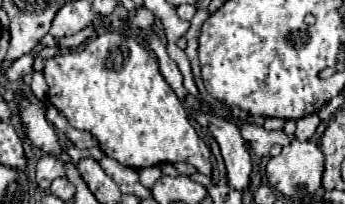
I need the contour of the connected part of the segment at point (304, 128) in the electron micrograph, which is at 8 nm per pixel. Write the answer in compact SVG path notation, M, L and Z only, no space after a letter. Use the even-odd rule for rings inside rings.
M307 115L307 117L303 117L303 119L299 119L297 121L297 131L295 131L295 137L299 139L299 141L307 141L307 139L311 139L313 135L315 135L315 129L319 127L319 123L321 123L321 119L319 119L319 115Z

